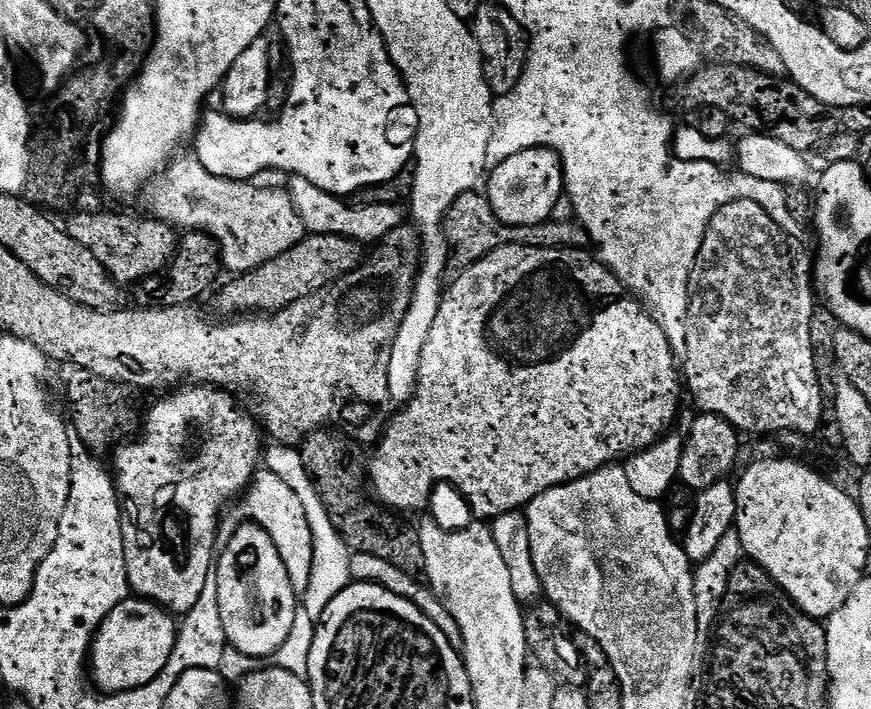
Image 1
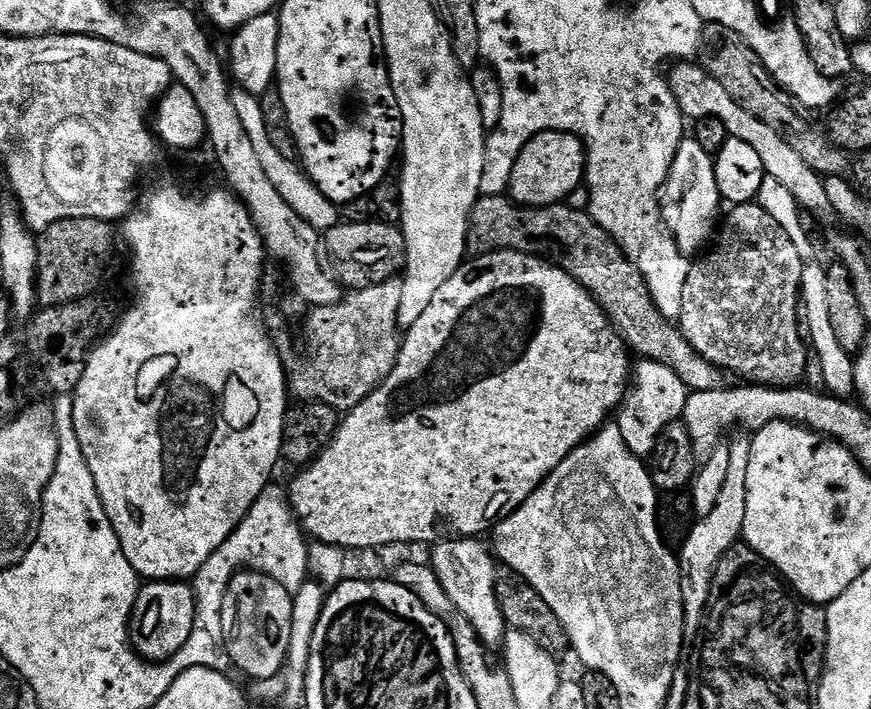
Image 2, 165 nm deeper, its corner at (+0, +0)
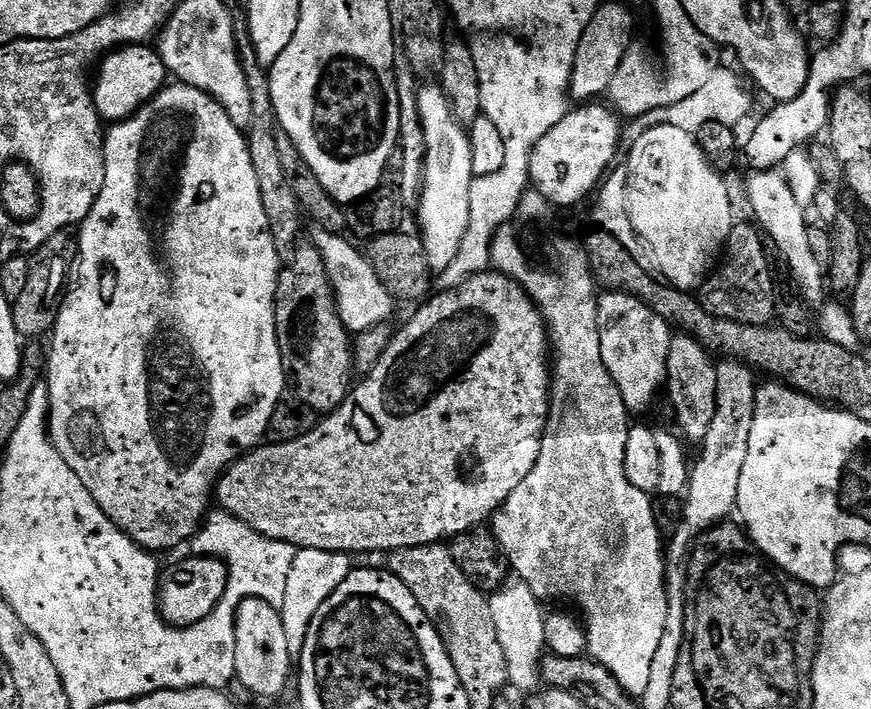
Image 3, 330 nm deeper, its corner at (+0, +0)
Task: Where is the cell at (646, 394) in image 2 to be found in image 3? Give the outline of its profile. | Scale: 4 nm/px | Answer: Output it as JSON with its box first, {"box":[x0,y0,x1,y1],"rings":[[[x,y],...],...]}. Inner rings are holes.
{"box":[596,291,674,410],"rings":[[[605,291],[596,305],[602,362],[606,362],[606,370],[610,370],[610,378],[614,378],[624,405],[629,410],[644,408],[655,398],[656,391],[659,388],[661,391],[666,384],[666,362],[674,335],[669,321],[628,292]]]}

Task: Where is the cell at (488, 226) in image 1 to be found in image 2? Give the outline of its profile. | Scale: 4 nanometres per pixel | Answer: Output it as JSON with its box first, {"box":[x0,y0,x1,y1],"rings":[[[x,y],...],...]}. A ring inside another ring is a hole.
{"box":[468,195,726,394],"rings":[[[507,195],[503,196],[481,196],[479,200],[476,201],[475,206],[472,208],[472,213],[468,219],[468,252],[472,256],[485,256],[491,252],[527,252],[528,255],[537,257],[542,260],[549,261],[556,265],[556,267],[566,270],[566,274],[570,274],[574,279],[579,282],[585,290],[592,293],[593,298],[600,303],[600,309],[606,313],[608,316],[608,321],[612,324],[613,328],[620,333],[620,336],[625,342],[625,345],[633,353],[637,352],[637,357],[653,360],[658,362],[662,366],[666,366],[670,370],[674,370],[674,374],[678,374],[678,378],[682,378],[682,382],[687,386],[689,393],[692,394],[703,394],[708,390],[718,390],[719,388],[725,387],[726,384],[726,374],[718,366],[714,366],[710,362],[706,362],[706,358],[702,358],[702,354],[698,354],[694,350],[694,346],[690,346],[690,342],[686,342],[686,338],[681,334],[679,327],[675,323],[672,324],[667,320],[666,317],[660,313],[660,308],[656,305],[656,300],[652,297],[652,292],[648,289],[649,281],[640,272],[640,268],[636,265],[636,261],[630,259],[628,253],[620,247],[620,243],[615,240],[612,235],[606,230],[602,230],[602,226],[598,226],[598,222],[594,222],[594,218],[587,211],[584,212],[580,208],[571,208],[571,203],[561,202],[559,204],[547,204],[541,208],[527,208],[525,204],[518,204],[515,200],[509,198]]]}

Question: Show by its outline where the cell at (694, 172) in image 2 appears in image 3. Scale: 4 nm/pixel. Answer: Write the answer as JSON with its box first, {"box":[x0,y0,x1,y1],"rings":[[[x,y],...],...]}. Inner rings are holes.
{"box":[625,126,734,289],"rings":[[[655,126],[654,129],[637,135],[632,141],[632,149],[628,152],[625,194],[630,222],[639,243],[648,247],[657,270],[661,272],[659,275],[674,288],[695,289],[709,275],[714,261],[721,255],[734,223],[732,200],[728,197],[727,186],[724,185],[725,177],[710,166],[695,135],[678,130],[677,127]]]}

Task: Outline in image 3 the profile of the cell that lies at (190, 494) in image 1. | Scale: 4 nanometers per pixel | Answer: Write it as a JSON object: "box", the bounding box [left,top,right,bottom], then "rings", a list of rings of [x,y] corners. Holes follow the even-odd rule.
{"box":[46,82,286,554],"rings":[[[179,82],[169,83],[160,89],[151,100],[144,101],[127,120],[122,120],[111,125],[112,128],[103,133],[102,136],[102,163],[104,166],[104,181],[100,187],[98,198],[90,210],[88,217],[79,225],[80,240],[78,236],[78,255],[70,268],[70,283],[63,293],[62,299],[58,304],[56,313],[56,323],[53,324],[50,333],[52,345],[48,348],[48,377],[46,383],[48,386],[48,438],[52,441],[53,447],[82,478],[82,486],[90,490],[94,502],[108,517],[122,529],[126,535],[131,538],[140,548],[147,548],[153,554],[161,554],[167,548],[176,548],[180,543],[191,541],[200,528],[202,521],[209,515],[211,505],[214,500],[214,485],[221,472],[236,459],[237,456],[251,452],[265,439],[264,435],[269,435],[272,415],[277,406],[285,399],[284,388],[286,392],[286,373],[282,354],[278,346],[276,337],[276,287],[280,277],[280,259],[278,250],[274,246],[274,238],[270,234],[270,226],[266,222],[266,210],[262,210],[262,194],[258,190],[258,174],[254,170],[254,162],[250,162],[250,150],[245,133],[230,122],[230,116],[222,110],[222,106],[211,96],[202,90],[198,90],[189,84]]]}

